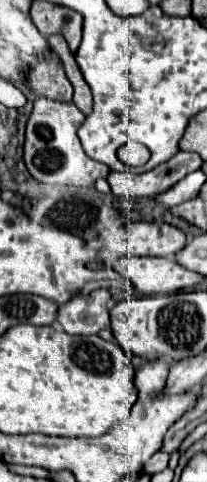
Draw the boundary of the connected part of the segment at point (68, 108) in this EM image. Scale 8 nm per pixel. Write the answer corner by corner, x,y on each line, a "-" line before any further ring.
38,97
34,101
34,109
26,125
24,163
36,181
48,185
90,187
98,177
108,177
110,169
104,163
90,159
82,149
78,129
84,123
84,119
86,117
78,111
74,103
48,101
44,97

